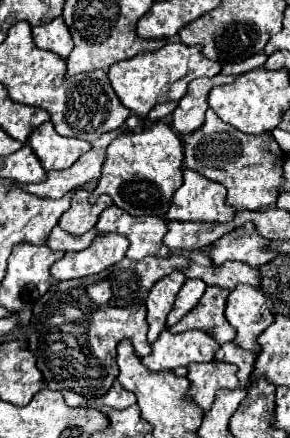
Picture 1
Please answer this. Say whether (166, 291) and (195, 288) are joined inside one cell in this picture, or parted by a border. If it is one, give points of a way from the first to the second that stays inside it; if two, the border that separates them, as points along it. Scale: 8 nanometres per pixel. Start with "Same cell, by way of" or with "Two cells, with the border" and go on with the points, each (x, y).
Two cells, with the border (166, 329), (167, 316), (173, 309), (177, 294), (179, 293), (179, 290), (181, 290), (181, 288), (183, 287), (183, 284), (186, 282), (186, 279)

